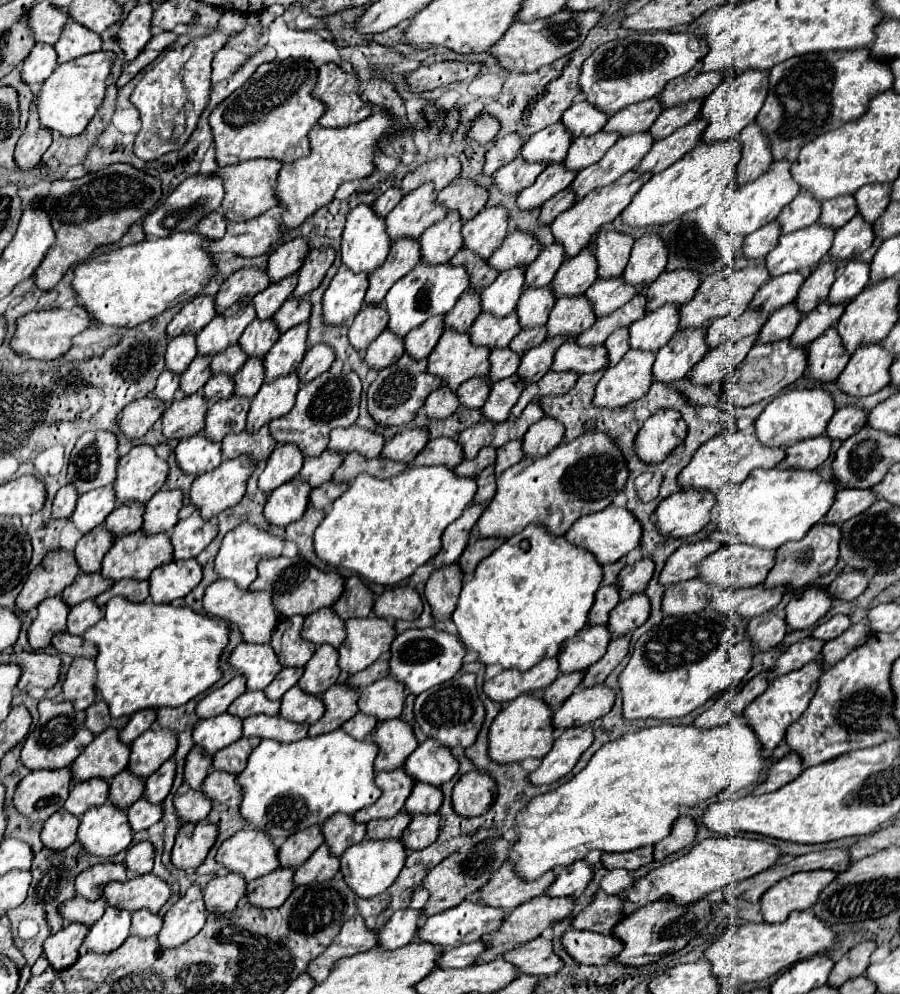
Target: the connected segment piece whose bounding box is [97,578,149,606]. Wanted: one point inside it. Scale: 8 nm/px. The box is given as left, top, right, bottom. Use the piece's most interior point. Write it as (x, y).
(138, 590)

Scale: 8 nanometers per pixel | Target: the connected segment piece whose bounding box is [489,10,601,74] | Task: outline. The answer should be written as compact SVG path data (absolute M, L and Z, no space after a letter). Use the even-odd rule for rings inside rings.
M591 10L591 12L557 12L553 16L533 22L513 22L513 26L509 26L505 36L501 36L501 40L497 40L497 44L493 44L489 52L507 72L529 74L577 50L579 44L585 40L587 32L599 22L599 18L601 14Z

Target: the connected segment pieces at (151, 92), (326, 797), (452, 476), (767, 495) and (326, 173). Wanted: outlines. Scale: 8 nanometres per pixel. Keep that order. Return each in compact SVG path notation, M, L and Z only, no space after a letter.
M237 10L223 12L219 24L203 38L191 40L187 46L165 52L159 60L155 60L135 86L131 94L131 104L139 110L141 130L135 138L135 154L141 160L157 160L167 152L181 148L193 130L197 128L197 120L207 106L211 94L211 62L213 56L225 46L227 36L235 30L243 30L247 26L245 14Z
M341 728L289 744L261 740L249 756L247 768L237 776L243 788L241 816L265 830L273 840L279 840L279 846L297 830L323 824L335 812L353 816L381 796L373 768L377 752L379 746L375 742L355 740Z
M441 464L407 468L405 472L397 474L395 480L377 480L373 476L365 476L363 472L361 476L357 476L357 480L353 480L353 484L349 484L349 490L333 502L327 516L315 530L315 552L325 564L333 568L343 566L357 572L369 582L395 586L407 580L419 566L429 562L441 550L441 536L445 528L463 514L467 504L471 504L475 492L475 478L457 476L453 468Z
M757 468L741 486L727 486L715 494L717 504L711 512L711 522L717 522L721 532L733 530L745 544L771 550L789 540L801 540L829 512L835 502L835 492L837 478L823 478L817 470Z
M377 112L369 118L365 118L359 124L347 126L347 128L321 128L315 126L309 132L311 142L311 154L305 158L299 158L295 162L283 164L279 170L279 178L275 184L275 198L285 208L281 216L283 228L297 228L305 222L315 210L329 204L333 200L333 194L337 188L347 180L363 180L373 170L373 152L377 148L377 142L393 128L393 120L385 116L385 112Z

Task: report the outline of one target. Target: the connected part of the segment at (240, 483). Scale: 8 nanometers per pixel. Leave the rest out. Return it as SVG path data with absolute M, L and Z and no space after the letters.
M251 456L225 460L219 468L201 474L191 488L191 504L201 510L205 520L217 516L225 508L235 506L243 494L247 480L255 470Z

